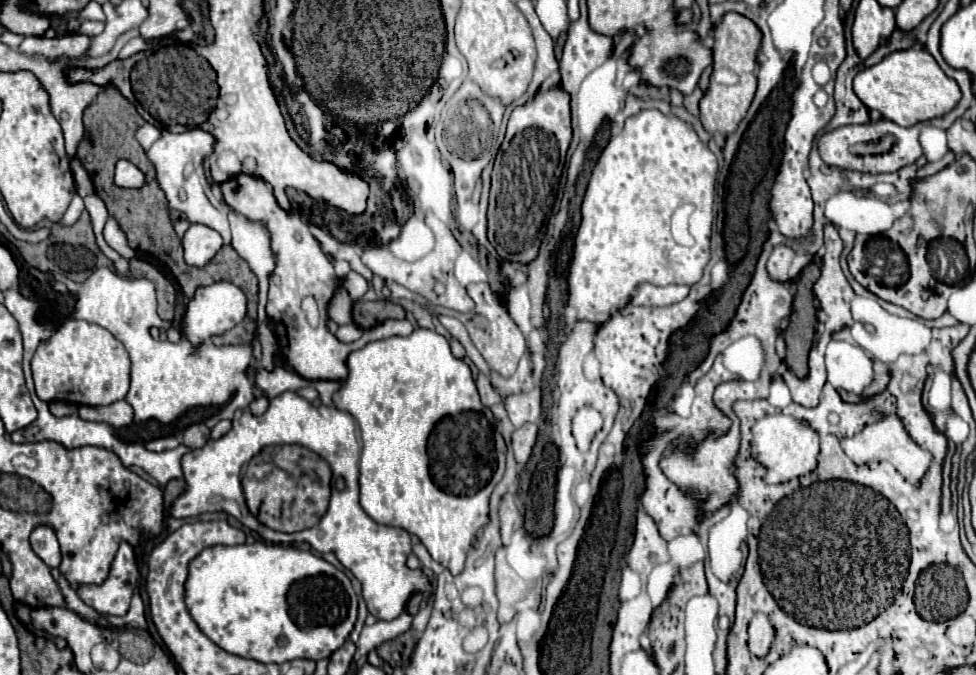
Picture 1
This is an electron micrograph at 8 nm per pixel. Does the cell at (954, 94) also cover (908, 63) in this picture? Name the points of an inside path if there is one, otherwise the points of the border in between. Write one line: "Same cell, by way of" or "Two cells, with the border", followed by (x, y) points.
Same cell, by way of (932, 76)

